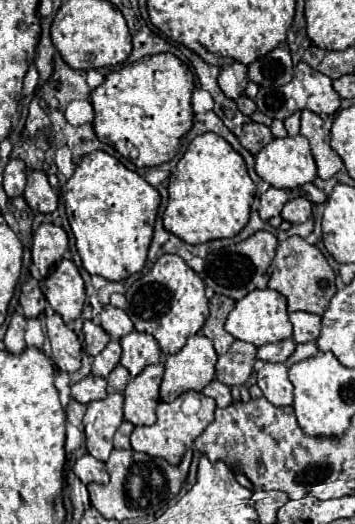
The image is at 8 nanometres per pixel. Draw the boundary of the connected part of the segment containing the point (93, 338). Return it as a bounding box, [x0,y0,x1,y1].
[83,320,111,356]

